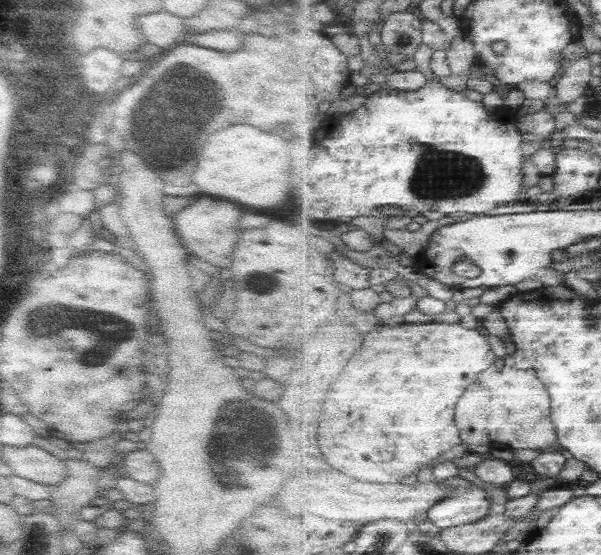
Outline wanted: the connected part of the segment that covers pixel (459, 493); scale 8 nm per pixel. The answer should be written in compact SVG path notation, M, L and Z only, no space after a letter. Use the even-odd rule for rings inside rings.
M460 476L446 482L454 486L454 493L430 509L427 517L432 523L441 530L446 530L488 517L493 501L486 494L486 489Z

